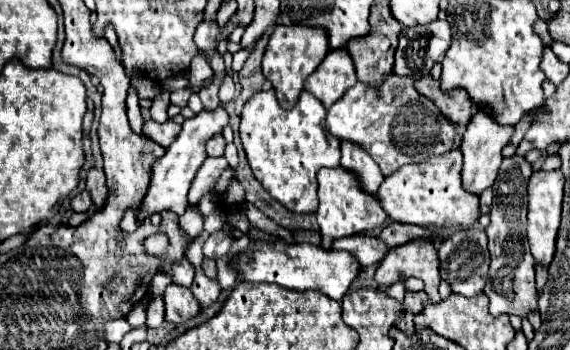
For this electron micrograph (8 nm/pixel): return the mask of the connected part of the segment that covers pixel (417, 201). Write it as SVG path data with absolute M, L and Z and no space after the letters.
M459 148L449 150L437 158L429 158L429 162L401 166L401 170L387 176L379 186L377 196L381 198L381 206L391 220L401 224L419 224L429 228L467 228L479 220L479 198L463 190L461 166L463 156Z

